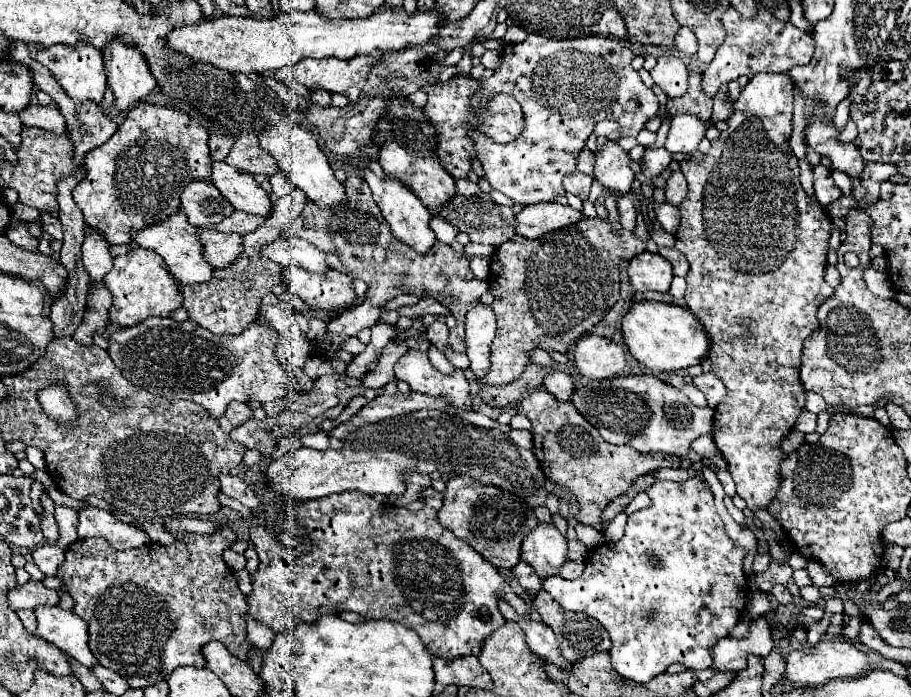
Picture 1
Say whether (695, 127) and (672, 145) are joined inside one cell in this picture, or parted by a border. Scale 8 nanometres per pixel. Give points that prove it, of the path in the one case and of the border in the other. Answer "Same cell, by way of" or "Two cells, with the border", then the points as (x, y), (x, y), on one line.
Same cell, by way of (684, 137)

